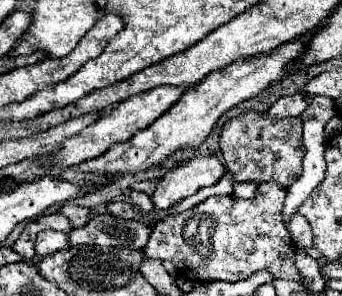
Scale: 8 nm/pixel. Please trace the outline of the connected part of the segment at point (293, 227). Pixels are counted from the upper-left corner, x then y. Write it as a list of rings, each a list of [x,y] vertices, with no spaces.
[[[293,215],[285,223],[285,227],[291,233],[291,239],[297,245],[297,249],[309,249],[313,245],[311,227],[309,227],[309,223],[305,223],[305,219],[301,219],[301,215]]]

